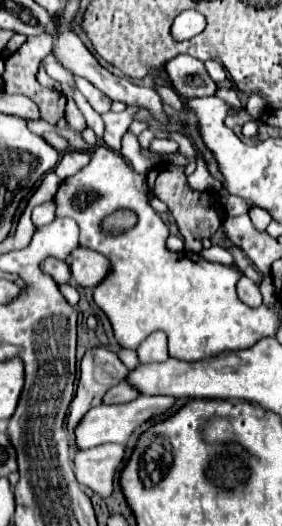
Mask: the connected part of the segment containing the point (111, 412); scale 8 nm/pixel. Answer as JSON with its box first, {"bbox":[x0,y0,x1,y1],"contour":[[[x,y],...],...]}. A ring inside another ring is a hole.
{"bbox":[74,396,174,450],"contour":[[[138,396],[136,400],[128,402],[128,404],[116,404],[116,406],[106,406],[100,404],[96,408],[90,408],[84,418],[78,422],[78,426],[74,428],[74,448],[76,450],[86,450],[92,446],[100,446],[100,444],[124,444],[128,440],[128,436],[146,420],[156,418],[158,414],[162,414],[164,410],[168,410],[174,404],[174,398],[168,396]]]}

